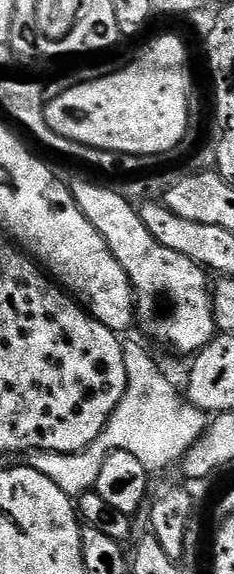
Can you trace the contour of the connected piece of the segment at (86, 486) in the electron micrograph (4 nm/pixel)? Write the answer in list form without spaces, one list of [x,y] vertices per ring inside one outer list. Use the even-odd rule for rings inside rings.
[[[133,339],[122,342],[123,361],[127,365],[127,389],[117,408],[109,414],[107,425],[91,441],[89,447],[73,455],[61,455],[58,451],[35,451],[28,456],[28,466],[34,467],[43,477],[55,481],[63,493],[71,497],[86,495],[97,486],[99,469],[110,451],[132,453],[151,473],[157,473],[181,461],[188,450],[205,432],[206,412],[186,401],[173,388],[173,383],[157,368],[157,363]]]

